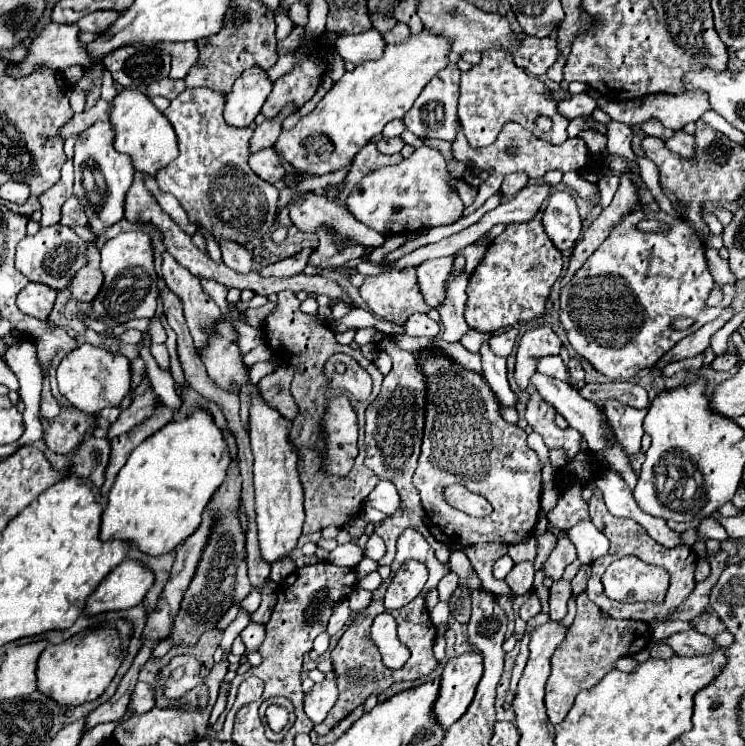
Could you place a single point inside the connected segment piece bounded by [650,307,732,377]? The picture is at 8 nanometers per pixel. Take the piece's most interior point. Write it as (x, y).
(690, 346)

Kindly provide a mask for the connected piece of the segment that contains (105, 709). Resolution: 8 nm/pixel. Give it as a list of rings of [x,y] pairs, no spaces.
[[[158,641],[156,645],[144,645],[144,647],[138,651],[138,655],[134,657],[132,667],[130,667],[128,673],[122,677],[122,681],[120,681],[116,693],[112,695],[112,699],[106,701],[106,703],[102,703],[100,707],[96,707],[96,709],[86,717],[86,729],[92,729],[92,727],[98,725],[98,723],[118,721],[118,719],[124,715],[126,705],[128,705],[128,701],[130,701],[130,693],[132,693],[132,689],[134,689],[134,685],[136,685],[136,681],[138,681],[138,673],[140,673],[140,669],[144,667],[144,663],[152,657],[152,651],[154,651],[158,645],[160,645],[160,641]]]

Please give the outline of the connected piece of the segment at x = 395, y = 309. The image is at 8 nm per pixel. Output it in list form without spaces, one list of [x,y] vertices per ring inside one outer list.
[[[412,267],[366,277],[360,295],[376,317],[396,325],[402,325],[414,313],[428,313],[432,309],[418,291],[416,271]]]

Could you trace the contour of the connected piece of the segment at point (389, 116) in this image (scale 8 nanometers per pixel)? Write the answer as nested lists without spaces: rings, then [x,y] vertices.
[[[426,29],[420,35],[412,35],[406,43],[386,45],[382,59],[366,61],[358,65],[354,71],[344,73],[344,77],[334,83],[334,87],[324,95],[324,99],[314,107],[312,113],[308,113],[306,117],[300,117],[294,129],[290,131],[282,129],[274,147],[278,147],[282,157],[304,175],[326,175],[342,167],[348,167],[354,161],[356,153],[366,143],[370,143],[372,137],[382,133],[388,121],[404,117],[404,113],[412,107],[412,103],[416,101],[420,91],[426,87],[426,83],[430,83],[430,79],[448,65],[448,59],[446,59],[448,51],[450,51],[450,43],[444,37],[436,37],[428,33]]]

